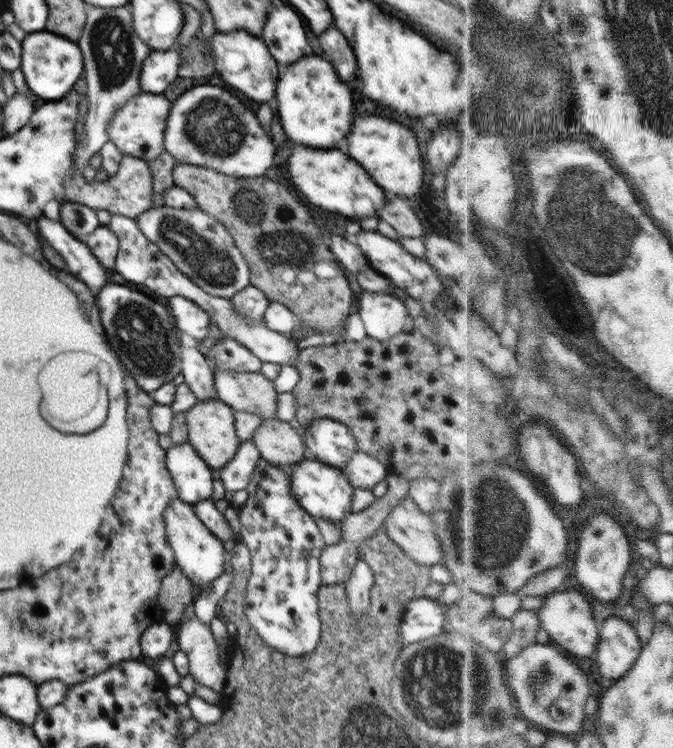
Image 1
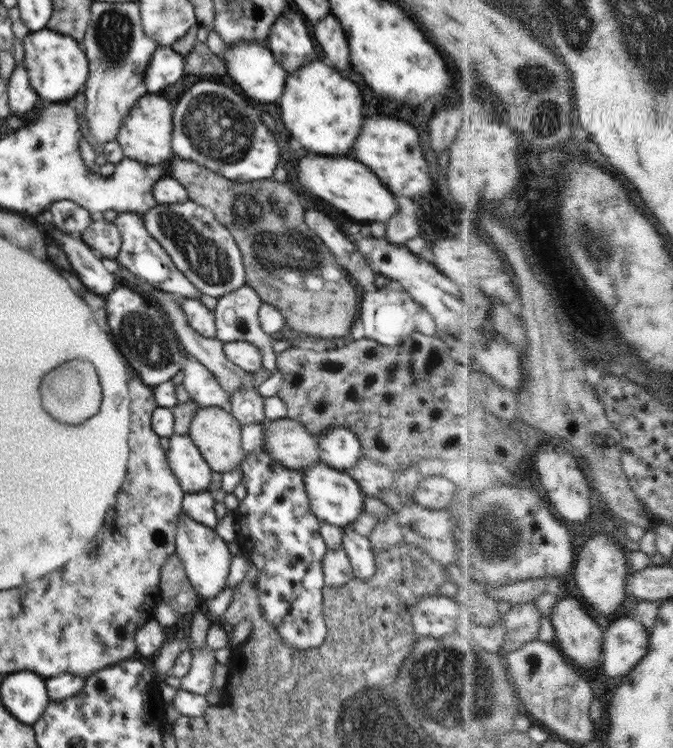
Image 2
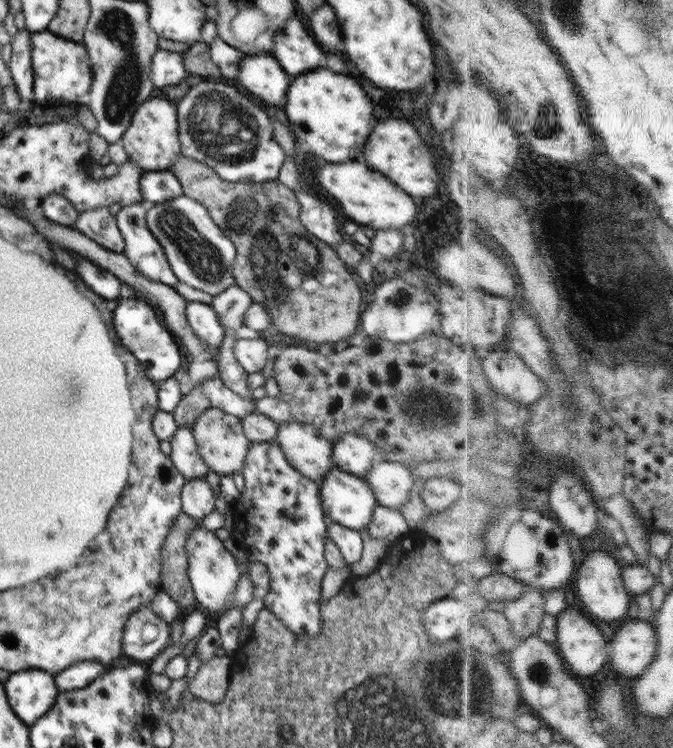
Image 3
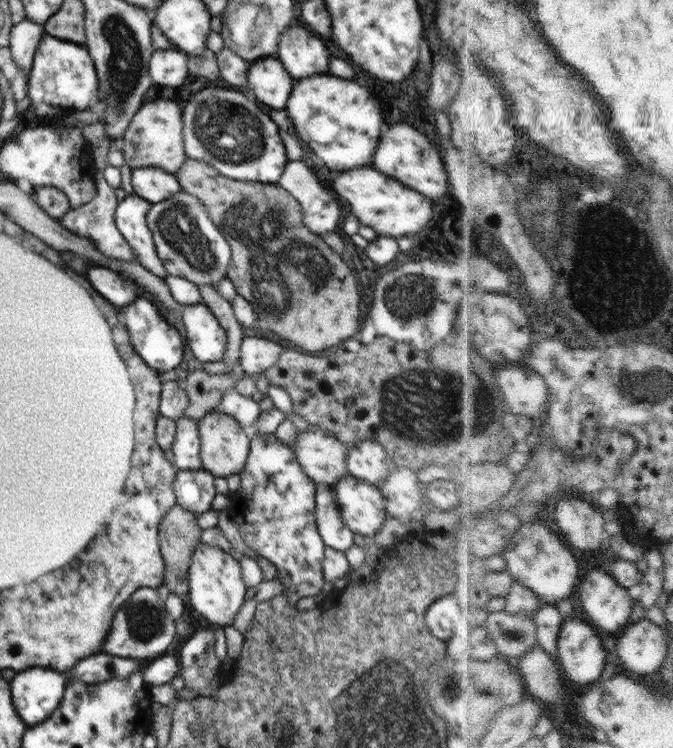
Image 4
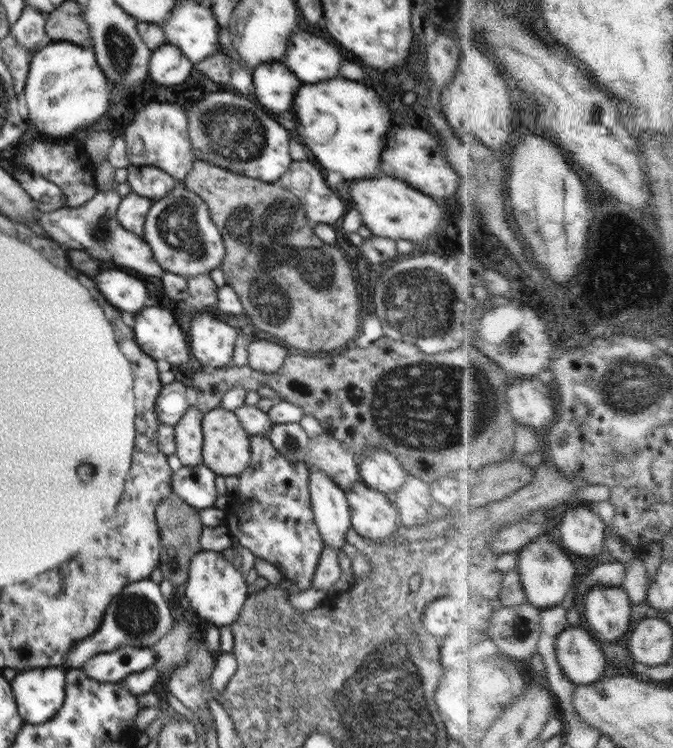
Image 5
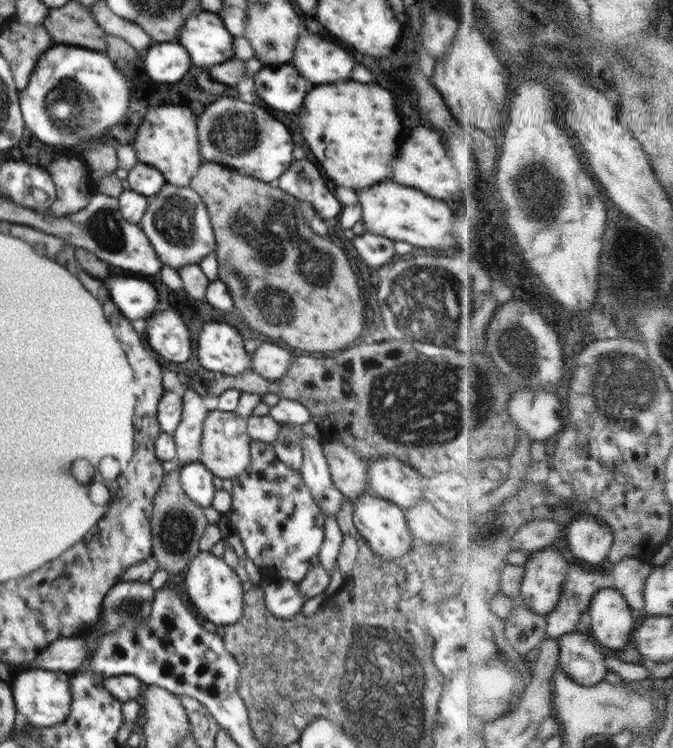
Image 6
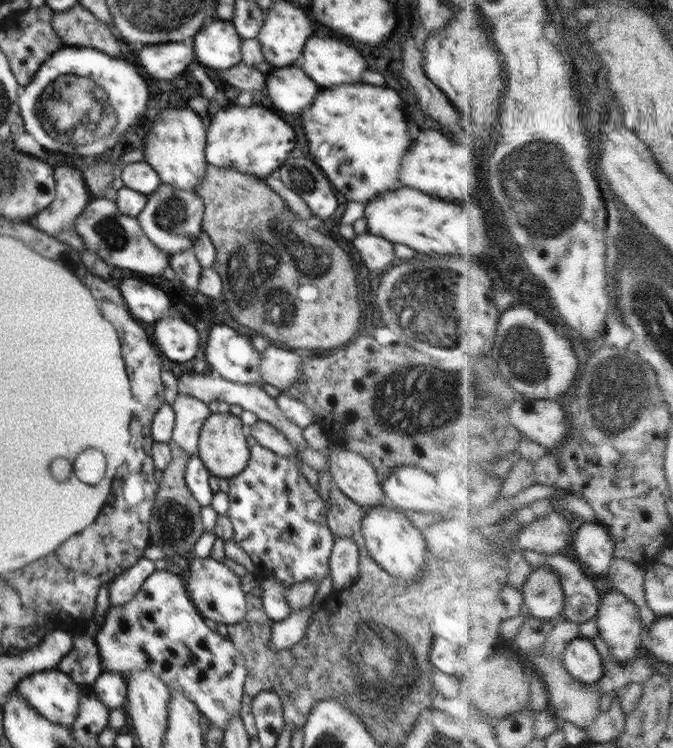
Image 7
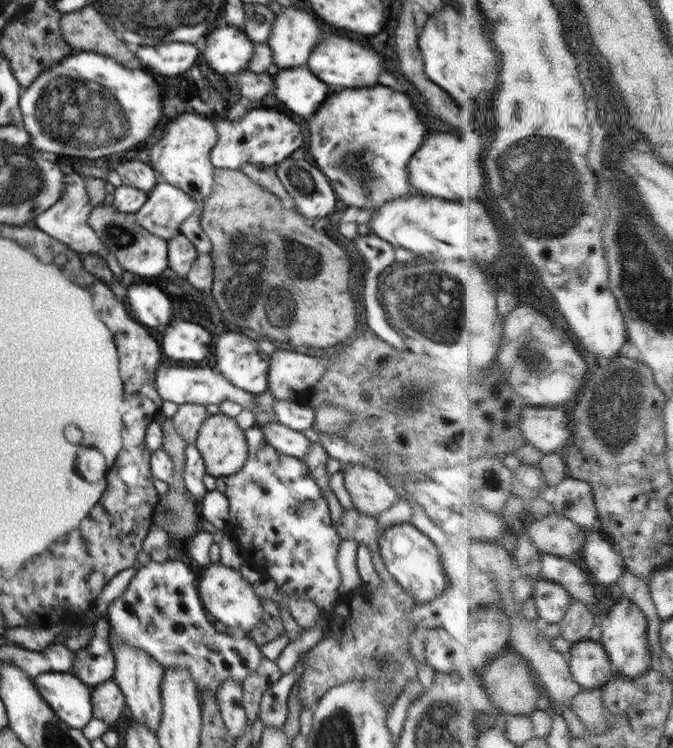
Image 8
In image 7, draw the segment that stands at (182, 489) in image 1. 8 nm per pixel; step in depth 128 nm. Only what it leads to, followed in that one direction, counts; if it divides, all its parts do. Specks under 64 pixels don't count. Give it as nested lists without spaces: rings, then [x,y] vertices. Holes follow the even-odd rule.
[[[178,395],[173,404],[176,412],[171,440],[178,443],[188,456],[198,453],[200,431],[204,421],[211,415],[206,402],[190,395]]]

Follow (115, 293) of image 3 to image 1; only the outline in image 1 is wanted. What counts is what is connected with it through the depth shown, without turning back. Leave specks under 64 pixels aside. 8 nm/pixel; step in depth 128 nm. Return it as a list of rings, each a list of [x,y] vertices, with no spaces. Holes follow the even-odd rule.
[[[42,215],[36,220],[36,224],[40,240],[46,240],[50,247],[62,256],[70,268],[70,274],[74,274],[90,288],[100,290],[102,286],[106,286],[107,269],[96,259],[82,238],[68,232],[60,221]]]

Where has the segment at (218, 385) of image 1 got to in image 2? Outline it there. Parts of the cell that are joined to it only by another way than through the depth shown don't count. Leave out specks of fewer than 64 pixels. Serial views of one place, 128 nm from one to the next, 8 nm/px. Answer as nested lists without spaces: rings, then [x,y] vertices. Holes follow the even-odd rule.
[[[118,263],[118,268],[120,269],[122,278],[124,278],[126,282],[130,282],[130,284],[138,284],[138,286],[142,286],[142,288],[146,286],[146,290],[144,290],[144,292],[146,292],[146,294],[150,294],[150,296],[156,300],[156,302],[153,303],[155,303],[158,308],[160,306],[161,312],[166,314],[168,323],[172,326],[172,330],[174,330],[176,338],[179,340],[182,351],[185,355],[193,357],[195,360],[198,360],[200,364],[204,364],[208,370],[212,371],[212,373],[214,373],[218,378],[222,389],[228,394],[228,396],[234,395],[235,392],[237,392],[237,390],[241,390],[241,388],[253,388],[253,390],[257,390],[258,387],[255,387],[253,384],[254,373],[248,373],[245,370],[242,370],[242,368],[239,368],[239,366],[236,366],[236,364],[230,362],[228,357],[224,354],[222,341],[219,341],[216,338],[206,338],[196,332],[196,330],[189,325],[185,313],[176,302],[175,296],[172,296],[171,293],[155,288],[154,286],[148,285],[144,280],[138,279],[132,272],[128,271],[124,266],[121,266],[120,263]]]

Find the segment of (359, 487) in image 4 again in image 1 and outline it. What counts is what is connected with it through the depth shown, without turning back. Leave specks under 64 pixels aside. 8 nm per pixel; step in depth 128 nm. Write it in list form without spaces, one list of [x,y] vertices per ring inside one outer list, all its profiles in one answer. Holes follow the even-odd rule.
[[[308,457],[302,462],[294,464],[290,479],[292,479],[292,491],[298,499],[298,503],[316,519],[321,517],[333,522],[340,522],[350,513],[352,492],[355,488],[341,469]]]

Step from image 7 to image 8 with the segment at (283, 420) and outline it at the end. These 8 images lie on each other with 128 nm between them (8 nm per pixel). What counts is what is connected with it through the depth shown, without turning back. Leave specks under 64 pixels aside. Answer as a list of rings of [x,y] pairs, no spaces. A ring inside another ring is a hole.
[[[160,364],[156,371],[155,386],[158,395],[166,402],[174,404],[218,404],[226,399],[232,400],[240,405],[243,409],[254,412],[258,407],[256,404],[256,395],[250,395],[244,390],[233,386],[226,378],[212,368],[180,368],[180,366],[162,366]]]

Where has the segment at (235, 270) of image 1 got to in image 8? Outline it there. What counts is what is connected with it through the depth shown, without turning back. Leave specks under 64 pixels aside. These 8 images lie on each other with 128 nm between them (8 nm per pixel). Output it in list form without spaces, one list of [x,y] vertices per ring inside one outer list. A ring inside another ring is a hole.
[[[160,181],[148,192],[146,202],[135,212],[138,225],[162,239],[180,233],[182,222],[194,213],[198,201],[187,192]]]

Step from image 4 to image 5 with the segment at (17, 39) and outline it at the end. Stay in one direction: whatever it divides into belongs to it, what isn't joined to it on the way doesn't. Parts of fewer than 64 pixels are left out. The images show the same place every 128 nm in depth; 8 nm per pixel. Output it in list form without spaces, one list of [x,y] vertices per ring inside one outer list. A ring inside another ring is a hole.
[[[25,5],[20,18],[11,26],[11,33],[18,39],[18,45],[36,51],[47,41],[47,15],[30,5]]]

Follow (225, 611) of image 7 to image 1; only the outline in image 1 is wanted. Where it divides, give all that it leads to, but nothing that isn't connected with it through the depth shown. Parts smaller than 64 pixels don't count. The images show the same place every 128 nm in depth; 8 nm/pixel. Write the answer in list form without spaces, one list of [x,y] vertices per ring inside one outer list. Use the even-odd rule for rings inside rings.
[[[176,498],[170,502],[164,510],[164,523],[166,526],[166,537],[174,553],[175,564],[193,582],[197,590],[208,586],[210,582],[226,577],[224,562],[229,555],[224,550],[223,542],[216,537],[203,522],[196,516],[191,504]]]

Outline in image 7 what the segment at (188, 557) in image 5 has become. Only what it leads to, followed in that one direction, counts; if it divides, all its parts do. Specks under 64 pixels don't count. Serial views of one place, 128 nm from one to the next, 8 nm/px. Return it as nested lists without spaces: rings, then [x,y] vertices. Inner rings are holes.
[[[170,440],[168,446],[172,450],[172,460],[163,470],[162,481],[151,510],[149,544],[160,546],[164,551],[164,559],[170,556],[177,560],[189,554],[205,529],[201,518],[202,507],[185,483],[185,470],[190,456],[177,442]]]

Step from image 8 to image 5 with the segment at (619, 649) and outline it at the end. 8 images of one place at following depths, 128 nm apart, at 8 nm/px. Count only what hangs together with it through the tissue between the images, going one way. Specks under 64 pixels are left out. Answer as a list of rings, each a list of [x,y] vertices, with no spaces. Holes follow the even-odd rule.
[[[596,582],[586,596],[582,613],[606,642],[618,642],[632,630],[632,598],[624,588]]]

